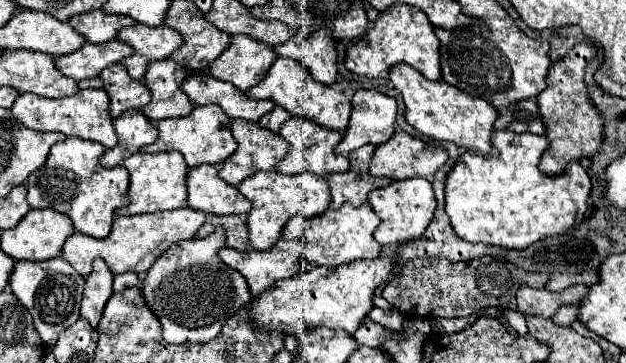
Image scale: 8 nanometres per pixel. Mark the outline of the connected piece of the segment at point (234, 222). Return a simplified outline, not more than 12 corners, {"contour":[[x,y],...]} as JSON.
{"contour":[[207,216],[195,238],[225,228],[227,246],[247,250],[247,224],[241,216]]}

